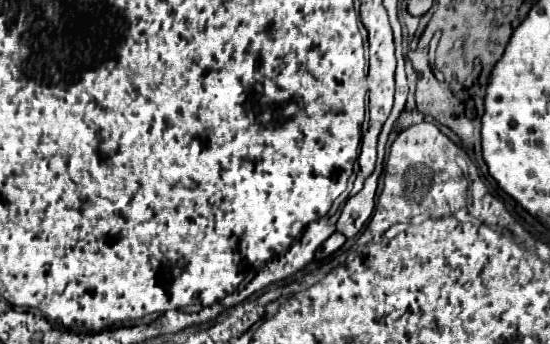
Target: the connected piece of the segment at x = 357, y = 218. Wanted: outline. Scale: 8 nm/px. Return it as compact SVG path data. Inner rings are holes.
M377 164L375 172L367 178L363 190L345 202L343 212L337 220L337 232L343 232L347 238L353 238L365 226L375 206L375 190L379 176L381 176L381 164Z

